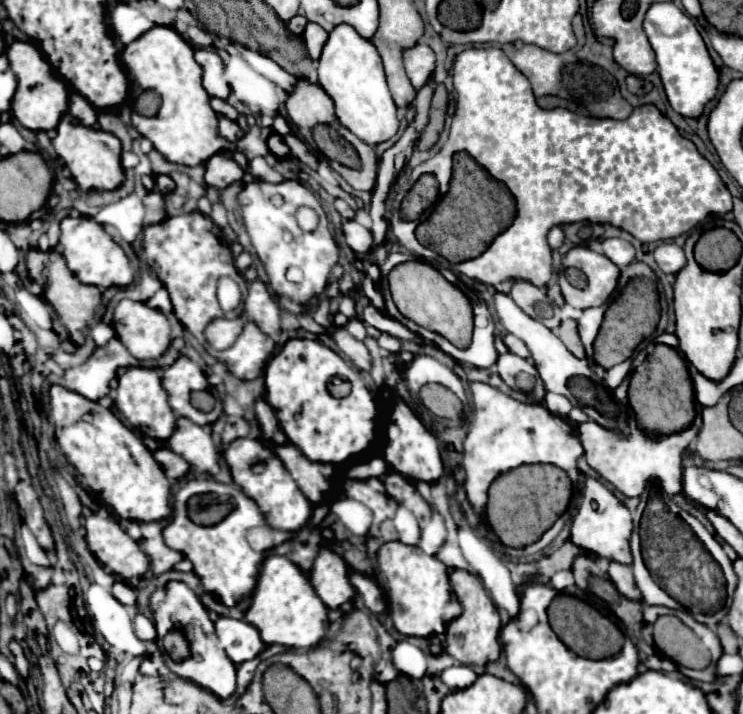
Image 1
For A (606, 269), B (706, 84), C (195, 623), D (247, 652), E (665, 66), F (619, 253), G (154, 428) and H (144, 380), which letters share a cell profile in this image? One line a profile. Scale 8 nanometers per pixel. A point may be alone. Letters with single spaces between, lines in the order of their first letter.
A
B E
C
D
F
G H

